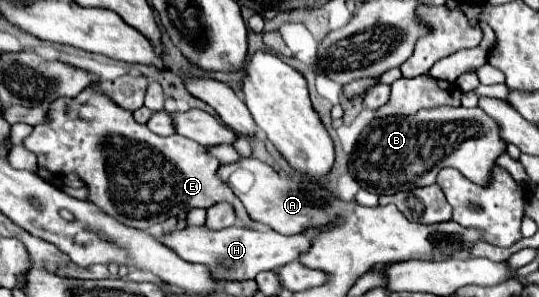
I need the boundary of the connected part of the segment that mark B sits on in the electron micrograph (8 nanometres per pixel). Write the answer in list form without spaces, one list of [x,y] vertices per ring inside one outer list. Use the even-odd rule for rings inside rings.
[[[440,106],[420,110],[408,118],[374,118],[362,130],[354,146],[348,170],[364,190],[374,194],[396,194],[410,188],[430,186],[436,182],[436,174],[446,166],[460,170],[476,184],[486,184],[498,154],[504,150],[506,144],[498,136],[498,126],[484,110],[478,106]]]

